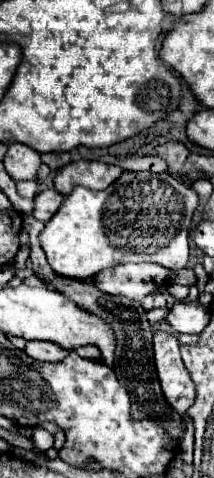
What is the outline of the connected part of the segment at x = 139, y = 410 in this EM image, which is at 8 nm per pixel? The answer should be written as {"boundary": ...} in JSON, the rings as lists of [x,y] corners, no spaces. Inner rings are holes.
{"boundary":[[[23,217],[23,229],[29,233],[29,243],[31,243],[31,263],[33,263],[33,273],[35,277],[39,277],[41,281],[45,281],[51,289],[63,293],[65,297],[69,297],[71,301],[75,301],[77,305],[81,305],[83,309],[101,315],[101,319],[109,321],[117,333],[117,353],[115,353],[115,363],[113,363],[113,371],[117,375],[117,379],[121,381],[121,385],[125,385],[125,389],[129,389],[131,395],[131,415],[135,419],[153,419],[159,425],[165,427],[165,431],[181,441],[183,439],[183,429],[181,429],[181,415],[173,413],[173,409],[169,409],[163,393],[161,393],[161,385],[157,381],[157,373],[155,373],[155,361],[153,361],[153,329],[147,321],[147,313],[145,309],[137,303],[137,301],[129,301],[125,297],[117,297],[117,295],[107,295],[103,291],[99,291],[95,285],[85,283],[85,281],[75,281],[69,277],[59,277],[57,273],[53,273],[53,269],[49,267],[45,253],[39,245],[39,233],[43,229],[45,223],[37,221],[35,217]]]}

